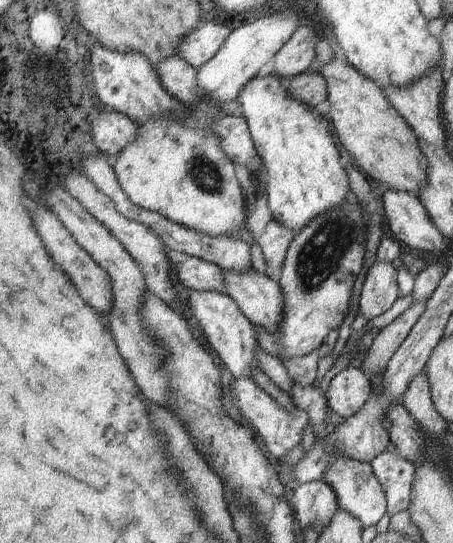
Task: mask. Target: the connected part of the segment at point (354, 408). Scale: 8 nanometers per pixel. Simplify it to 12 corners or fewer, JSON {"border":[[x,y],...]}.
{"border":[[347,366],[329,378],[325,398],[347,419],[371,391],[362,369]]}

